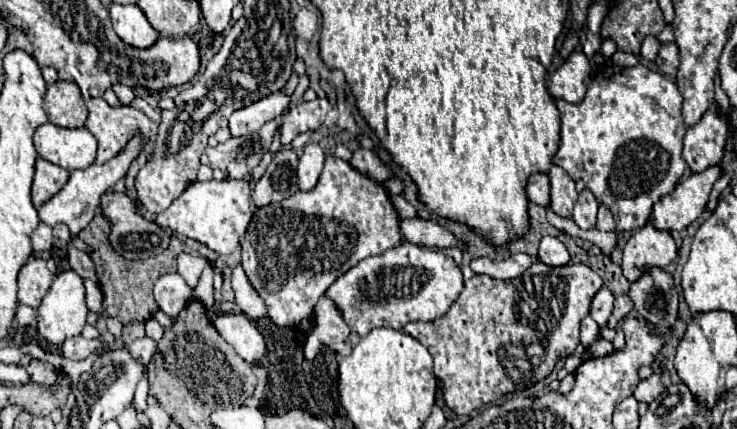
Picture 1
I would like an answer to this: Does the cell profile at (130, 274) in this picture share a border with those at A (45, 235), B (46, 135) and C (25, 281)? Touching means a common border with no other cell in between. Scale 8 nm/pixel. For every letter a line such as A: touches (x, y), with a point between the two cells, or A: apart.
A: apart
B: apart
C: apart

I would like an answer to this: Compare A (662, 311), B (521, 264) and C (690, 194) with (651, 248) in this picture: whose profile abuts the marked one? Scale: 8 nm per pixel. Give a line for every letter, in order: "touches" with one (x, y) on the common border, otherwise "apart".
A: touches (646, 271)
B: apart
C: touches (658, 228)

